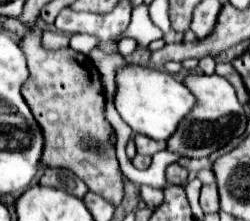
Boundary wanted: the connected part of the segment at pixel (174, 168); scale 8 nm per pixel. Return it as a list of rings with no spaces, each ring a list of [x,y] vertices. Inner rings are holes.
[[[170,164],[168,170],[166,170],[166,180],[170,184],[184,184],[186,176],[188,176],[188,170],[184,166],[180,166],[180,164]]]

